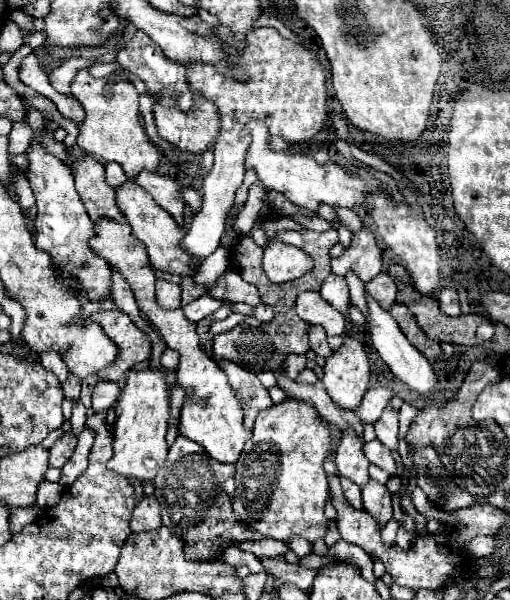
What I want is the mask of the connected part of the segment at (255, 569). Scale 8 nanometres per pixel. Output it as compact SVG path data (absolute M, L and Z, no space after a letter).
M228 546L224 550L224 562L238 568L238 566L246 566L251 573L258 574L264 572L265 569L262 568L262 562L252 554L252 552L246 552L238 546Z

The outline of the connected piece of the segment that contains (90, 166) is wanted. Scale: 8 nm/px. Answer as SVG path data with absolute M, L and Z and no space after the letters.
M84 158L68 162L68 168L74 174L78 194L92 220L98 220L100 216L124 220L114 200L114 188L104 180L104 166L100 162L96 162L94 158Z

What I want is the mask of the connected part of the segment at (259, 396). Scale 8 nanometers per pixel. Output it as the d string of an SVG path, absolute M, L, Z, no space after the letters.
M220 362L220 368L226 372L228 382L242 404L242 410L246 410L246 428L252 430L256 414L274 404L268 390L262 386L256 374L244 370L242 366L236 366L234 362Z

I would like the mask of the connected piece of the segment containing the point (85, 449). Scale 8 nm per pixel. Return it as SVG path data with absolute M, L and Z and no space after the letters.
M84 430L78 438L78 444L76 444L76 450L72 452L70 460L62 466L62 478L60 478L60 484L64 486L70 486L88 466L88 454L90 454L90 448L92 448L92 442L94 442L94 434L90 430Z

